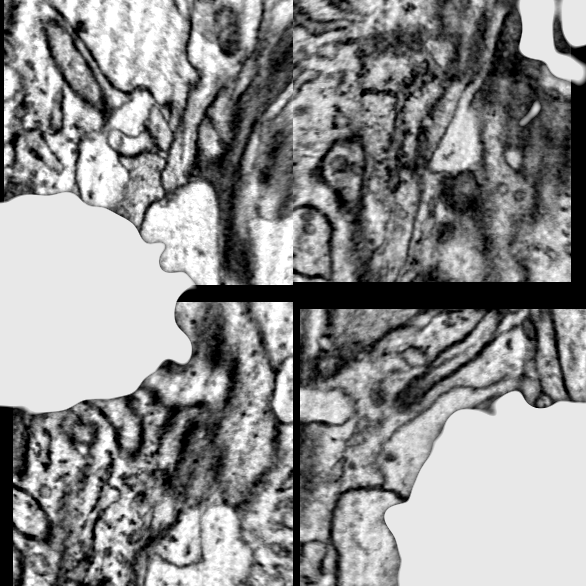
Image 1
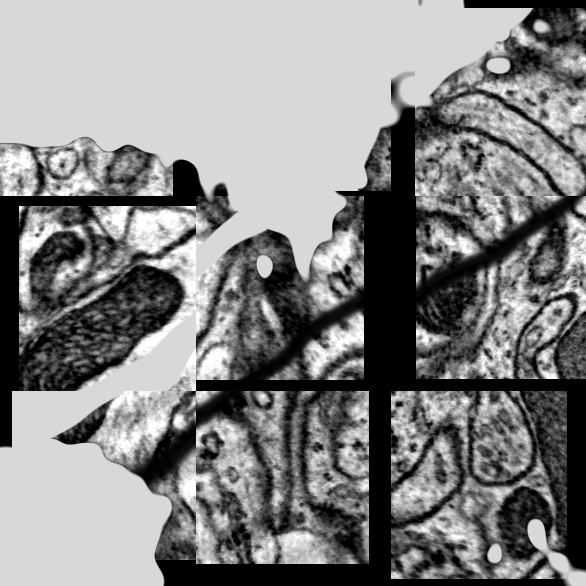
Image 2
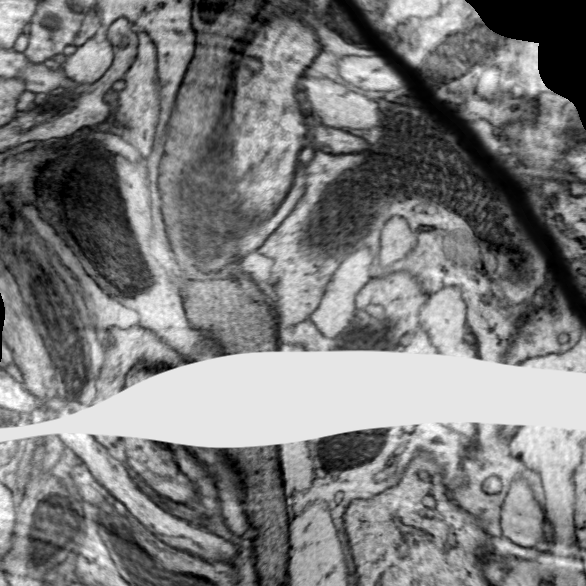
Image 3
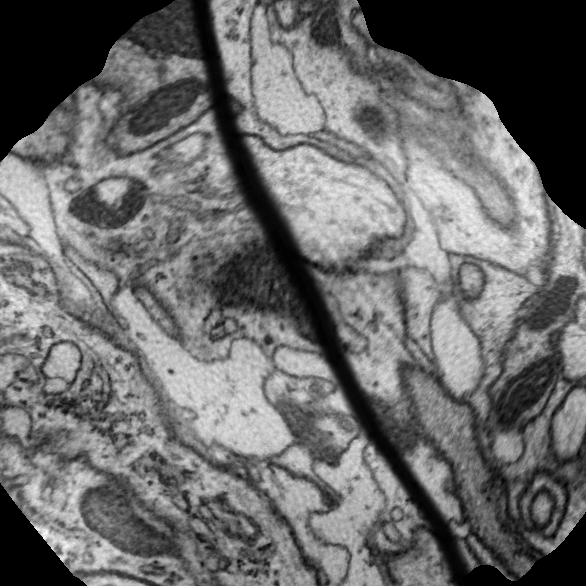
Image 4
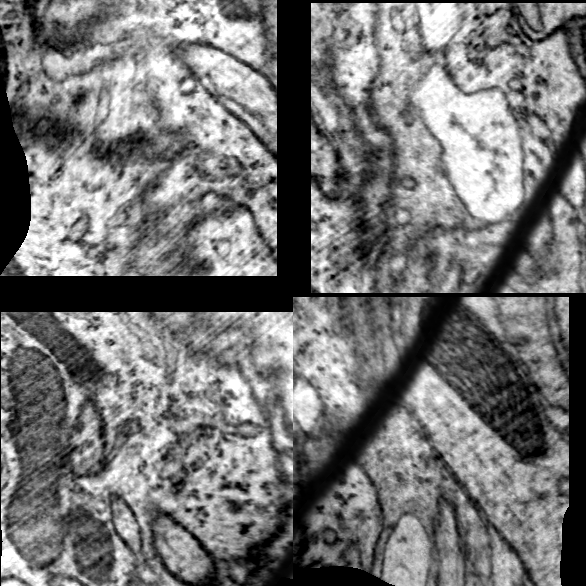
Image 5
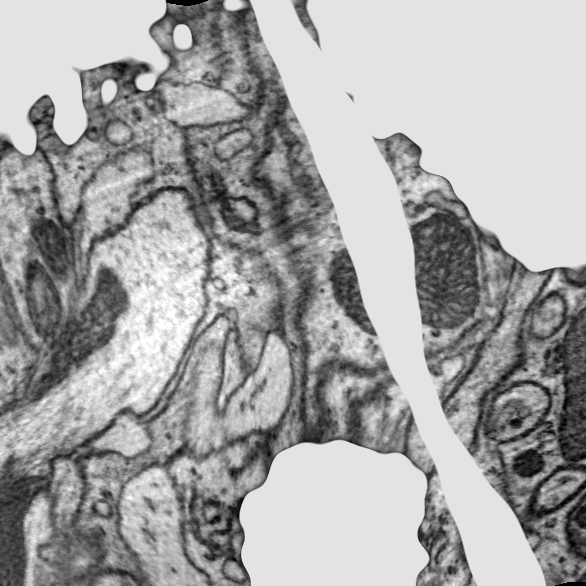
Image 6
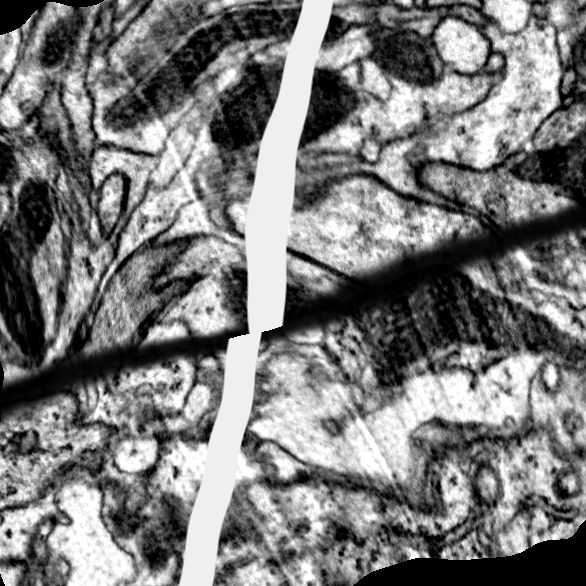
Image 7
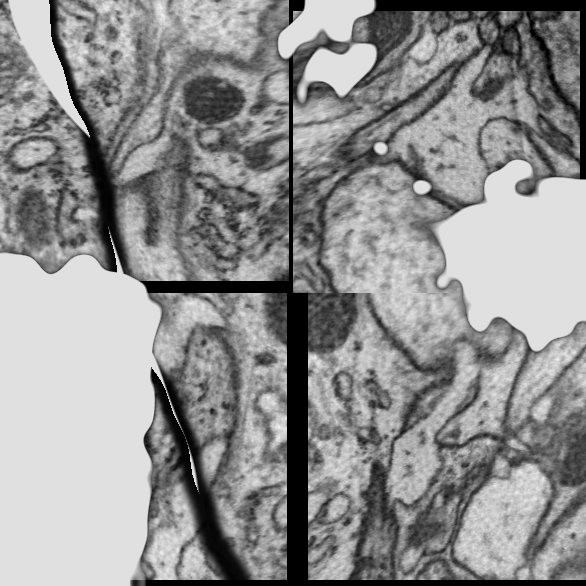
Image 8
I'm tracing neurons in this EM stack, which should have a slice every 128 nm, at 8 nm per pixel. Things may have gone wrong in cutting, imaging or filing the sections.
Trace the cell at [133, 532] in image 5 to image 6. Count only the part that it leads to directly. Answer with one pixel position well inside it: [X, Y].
[531, 403]

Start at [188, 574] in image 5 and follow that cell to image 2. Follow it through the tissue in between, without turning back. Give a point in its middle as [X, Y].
[435, 476]

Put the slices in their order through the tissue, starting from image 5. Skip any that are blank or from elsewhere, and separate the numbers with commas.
5, 2, 6, 1, 8, 4, 7, 3

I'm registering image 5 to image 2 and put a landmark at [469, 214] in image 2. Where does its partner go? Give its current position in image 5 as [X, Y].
[175, 171]

